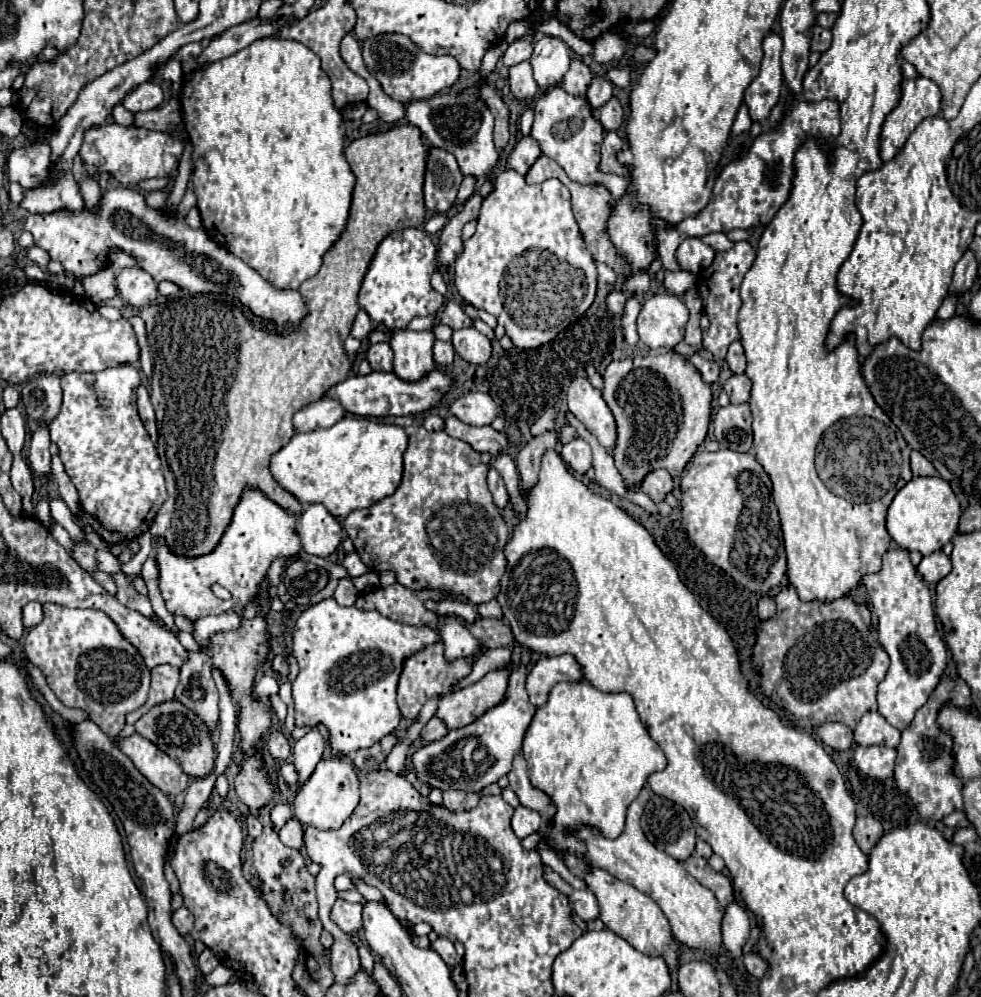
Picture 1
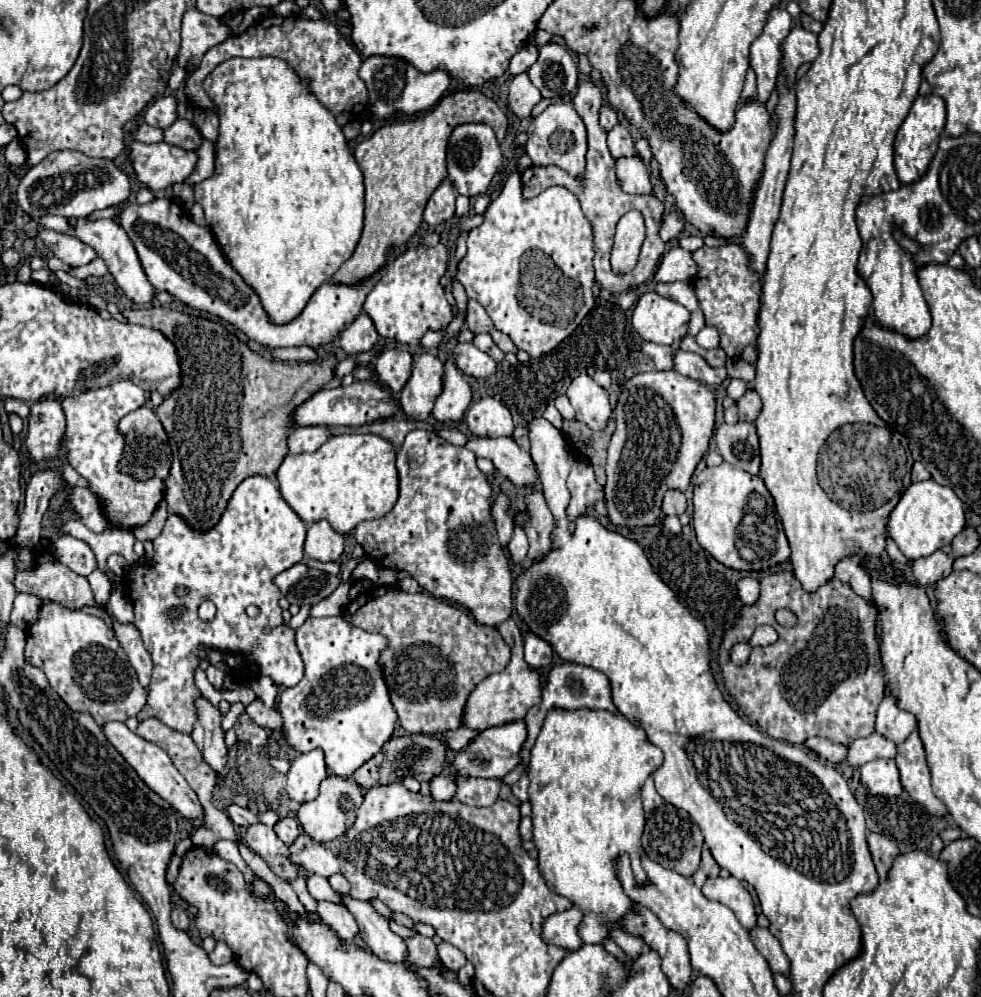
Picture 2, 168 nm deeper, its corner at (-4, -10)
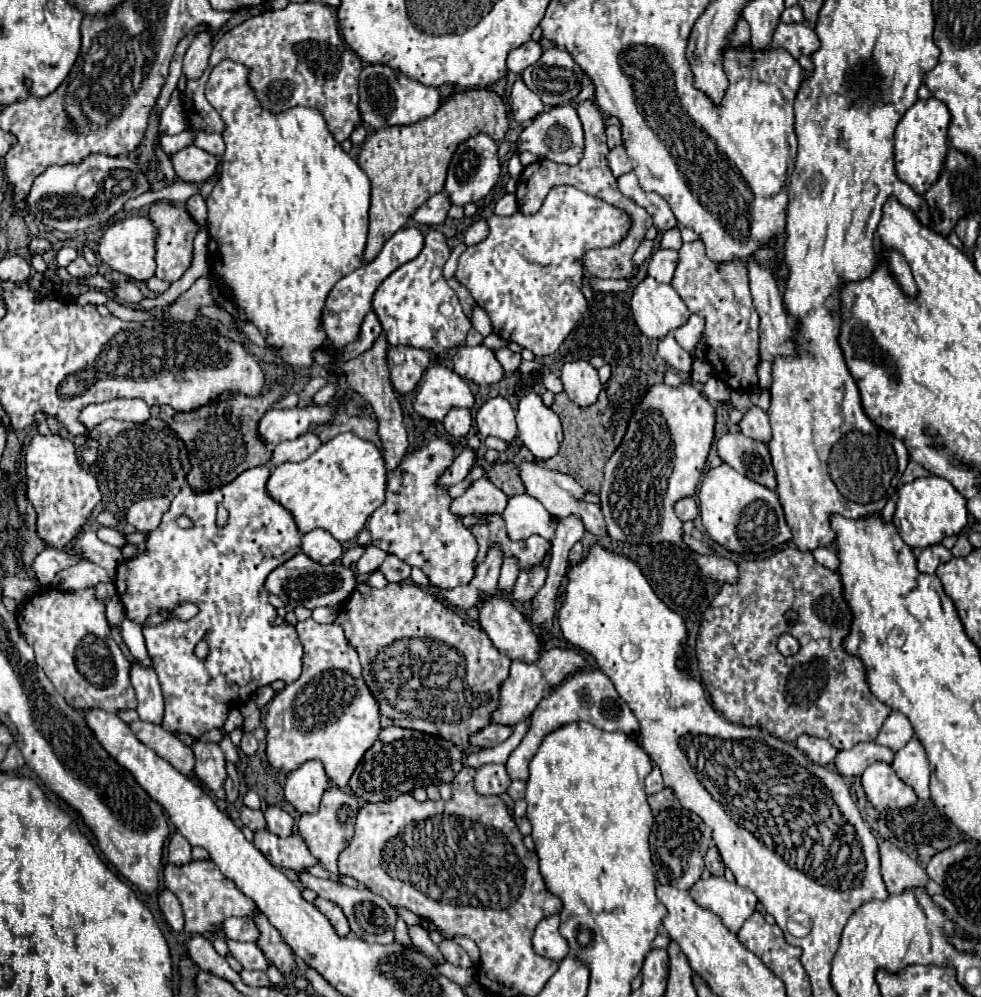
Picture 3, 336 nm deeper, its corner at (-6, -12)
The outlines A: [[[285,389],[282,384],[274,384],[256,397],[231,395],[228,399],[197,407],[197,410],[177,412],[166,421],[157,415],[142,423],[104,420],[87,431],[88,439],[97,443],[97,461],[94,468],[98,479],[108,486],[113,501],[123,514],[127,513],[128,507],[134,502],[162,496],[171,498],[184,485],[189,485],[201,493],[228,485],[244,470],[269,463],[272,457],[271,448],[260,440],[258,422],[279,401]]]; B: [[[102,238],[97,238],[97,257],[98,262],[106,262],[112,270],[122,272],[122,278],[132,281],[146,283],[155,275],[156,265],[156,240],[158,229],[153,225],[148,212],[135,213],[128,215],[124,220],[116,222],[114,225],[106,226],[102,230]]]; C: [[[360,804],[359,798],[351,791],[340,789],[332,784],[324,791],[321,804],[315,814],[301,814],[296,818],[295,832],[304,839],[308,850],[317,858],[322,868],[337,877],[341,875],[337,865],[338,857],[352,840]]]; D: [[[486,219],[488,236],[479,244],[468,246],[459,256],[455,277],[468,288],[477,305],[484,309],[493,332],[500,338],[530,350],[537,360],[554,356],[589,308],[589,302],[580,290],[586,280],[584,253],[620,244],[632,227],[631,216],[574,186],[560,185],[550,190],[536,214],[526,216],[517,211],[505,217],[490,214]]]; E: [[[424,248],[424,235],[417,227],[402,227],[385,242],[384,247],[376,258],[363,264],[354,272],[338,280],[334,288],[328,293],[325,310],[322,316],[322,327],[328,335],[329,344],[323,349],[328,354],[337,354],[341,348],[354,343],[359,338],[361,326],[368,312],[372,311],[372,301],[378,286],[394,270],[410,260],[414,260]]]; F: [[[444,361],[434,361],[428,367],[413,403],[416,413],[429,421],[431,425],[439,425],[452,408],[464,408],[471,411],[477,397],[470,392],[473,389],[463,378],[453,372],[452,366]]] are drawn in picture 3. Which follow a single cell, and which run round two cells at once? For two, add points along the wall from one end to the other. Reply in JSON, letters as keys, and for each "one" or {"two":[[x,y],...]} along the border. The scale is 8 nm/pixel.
{"A":{"two":[[165,421],[183,442],[187,450],[190,464],[188,473],[185,476],[187,484]]},"B":"one","C":"one","D":"one","E":"one","F":"one"}

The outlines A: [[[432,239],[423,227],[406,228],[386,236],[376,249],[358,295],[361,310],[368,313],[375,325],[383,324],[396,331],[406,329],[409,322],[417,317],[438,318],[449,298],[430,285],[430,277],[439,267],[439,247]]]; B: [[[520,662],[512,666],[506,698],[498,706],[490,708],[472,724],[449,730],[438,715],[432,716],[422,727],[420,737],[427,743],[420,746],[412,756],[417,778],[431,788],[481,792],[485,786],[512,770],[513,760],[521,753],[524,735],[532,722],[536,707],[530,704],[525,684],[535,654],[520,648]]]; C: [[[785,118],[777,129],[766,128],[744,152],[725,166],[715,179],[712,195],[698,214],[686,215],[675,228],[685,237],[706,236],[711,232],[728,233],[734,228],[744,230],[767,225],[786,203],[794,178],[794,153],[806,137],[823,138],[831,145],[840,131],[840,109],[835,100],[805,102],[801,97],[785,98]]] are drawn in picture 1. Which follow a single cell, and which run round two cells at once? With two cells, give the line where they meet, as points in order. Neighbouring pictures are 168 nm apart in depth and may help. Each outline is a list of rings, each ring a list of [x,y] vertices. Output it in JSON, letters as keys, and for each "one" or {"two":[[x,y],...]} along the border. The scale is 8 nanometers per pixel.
{"A":"one","B":{"two":[[449,730],[444,737],[427,743]]},"C":"one"}

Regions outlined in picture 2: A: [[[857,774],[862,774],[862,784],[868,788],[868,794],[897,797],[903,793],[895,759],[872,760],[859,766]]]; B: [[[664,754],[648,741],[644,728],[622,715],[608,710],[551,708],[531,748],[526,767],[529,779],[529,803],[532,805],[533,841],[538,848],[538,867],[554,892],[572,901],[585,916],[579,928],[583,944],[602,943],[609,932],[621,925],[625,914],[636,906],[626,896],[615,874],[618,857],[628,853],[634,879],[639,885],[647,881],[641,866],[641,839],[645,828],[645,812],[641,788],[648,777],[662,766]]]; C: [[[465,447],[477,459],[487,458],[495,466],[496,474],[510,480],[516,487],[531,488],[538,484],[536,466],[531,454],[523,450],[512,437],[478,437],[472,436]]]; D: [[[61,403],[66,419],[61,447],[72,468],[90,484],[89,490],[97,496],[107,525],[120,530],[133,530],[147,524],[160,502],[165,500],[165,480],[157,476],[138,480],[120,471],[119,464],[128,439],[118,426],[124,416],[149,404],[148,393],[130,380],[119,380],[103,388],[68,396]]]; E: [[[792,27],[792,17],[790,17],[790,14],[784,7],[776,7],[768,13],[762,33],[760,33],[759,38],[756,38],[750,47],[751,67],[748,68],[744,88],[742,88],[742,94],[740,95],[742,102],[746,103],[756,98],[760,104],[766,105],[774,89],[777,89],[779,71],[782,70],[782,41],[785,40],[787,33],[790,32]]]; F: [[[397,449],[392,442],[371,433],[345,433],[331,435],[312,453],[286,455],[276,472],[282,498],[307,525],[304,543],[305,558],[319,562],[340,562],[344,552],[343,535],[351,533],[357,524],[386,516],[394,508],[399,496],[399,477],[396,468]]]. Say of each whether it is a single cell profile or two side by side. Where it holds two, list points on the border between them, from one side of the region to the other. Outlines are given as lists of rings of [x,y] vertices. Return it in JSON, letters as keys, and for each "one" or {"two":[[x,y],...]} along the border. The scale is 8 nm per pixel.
{"A":"one","B":"one","C":"one","D":"one","E":{"two":[[751,67],[755,73],[756,97]]},"F":{"two":[[306,524],[323,518],[334,530],[343,534]]}}

